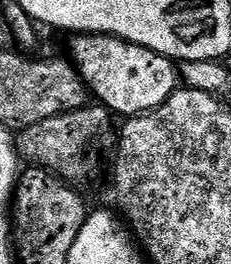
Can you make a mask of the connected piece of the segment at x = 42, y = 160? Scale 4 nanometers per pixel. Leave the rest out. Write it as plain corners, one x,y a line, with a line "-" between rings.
101,106
56,114
56,118
44,118
44,122
36,122
36,126
21,129
16,136
16,151
27,165
55,172
74,186
79,183
77,180
90,180
97,174
102,144
110,149
115,147
116,124
114,128
113,122
110,109

